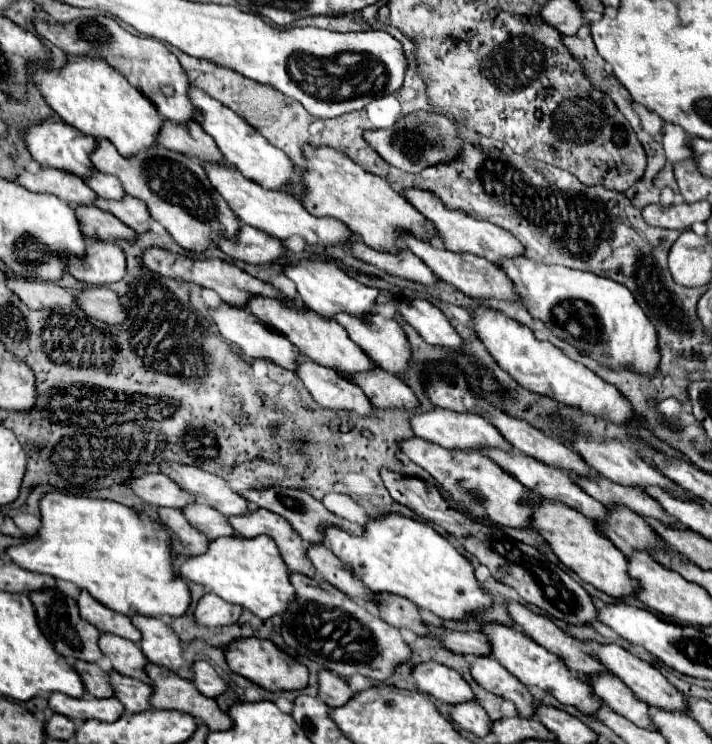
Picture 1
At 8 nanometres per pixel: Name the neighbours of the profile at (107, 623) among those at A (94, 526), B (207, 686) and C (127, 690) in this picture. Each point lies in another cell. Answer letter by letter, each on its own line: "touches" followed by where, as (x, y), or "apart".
A: touches (105, 605)
B: apart
C: apart

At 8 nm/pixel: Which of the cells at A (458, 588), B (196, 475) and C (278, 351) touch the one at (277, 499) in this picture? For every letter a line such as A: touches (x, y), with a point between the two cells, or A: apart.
A: touches (339, 527)
B: touches (245, 499)
C: apart

